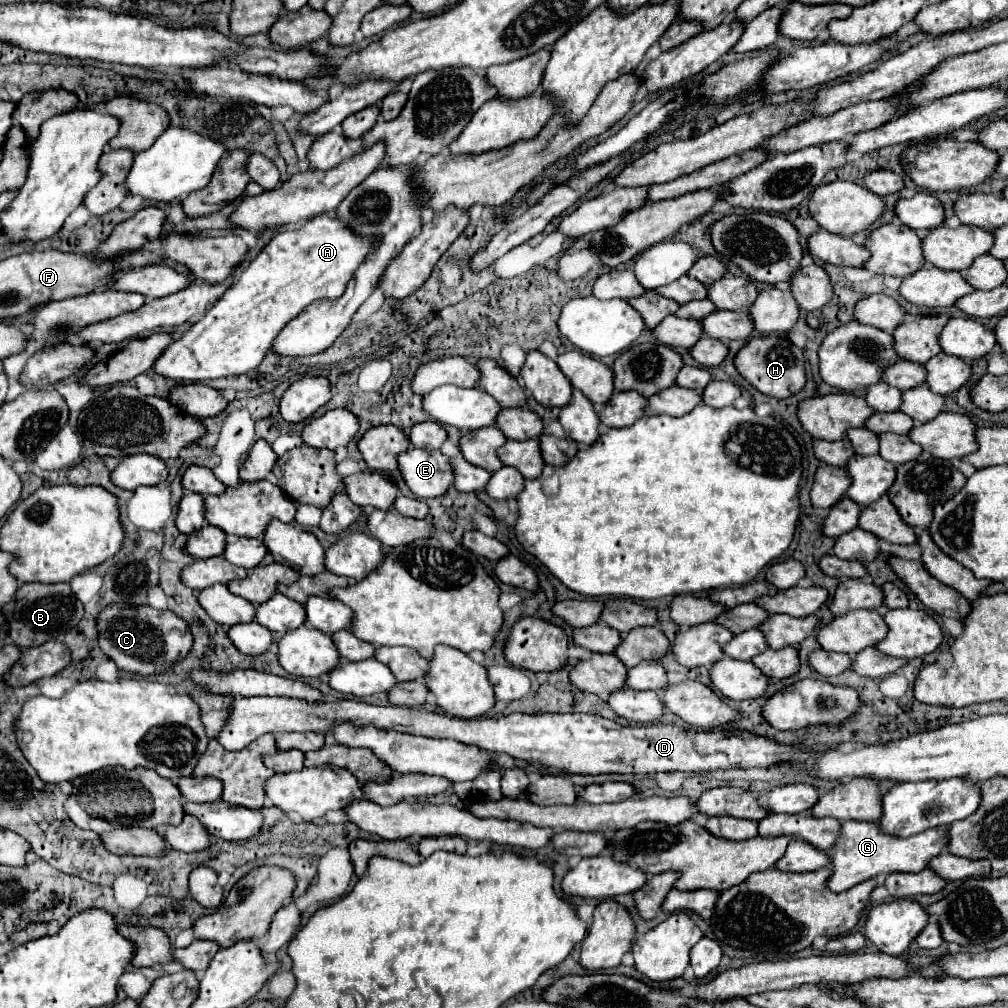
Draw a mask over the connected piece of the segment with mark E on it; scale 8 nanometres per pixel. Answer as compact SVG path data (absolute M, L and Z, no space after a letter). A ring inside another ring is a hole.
M408 448L398 454L398 470L418 498L442 496L452 486L452 468L440 450Z

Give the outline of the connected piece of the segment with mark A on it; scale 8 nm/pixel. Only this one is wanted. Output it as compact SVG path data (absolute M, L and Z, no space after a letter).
M326 214L316 216L312 222L306 224L306 228L282 230L264 246L264 250L254 260L248 262L248 266L224 292L224 296L196 324L192 324L192 328L180 340L170 344L162 352L162 356L154 364L154 372L174 378L176 382L202 382L222 376L238 376L258 368L266 354L272 352L272 344L280 330L296 314L300 314L314 300L338 298L344 292L344 286L348 284L360 262L364 262L372 246L372 240L352 234L352 230L344 226L336 216L330 218Z

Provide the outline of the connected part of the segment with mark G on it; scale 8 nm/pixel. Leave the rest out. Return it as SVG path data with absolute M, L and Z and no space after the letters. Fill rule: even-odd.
M846 820L842 822L840 842L836 842L832 850L828 850L828 854L832 856L832 870L834 870L832 878L828 880L828 888L832 892L844 892L878 874L924 870L928 862L938 854L942 854L946 848L948 848L948 832L942 828L930 828L910 838L900 838L882 832L878 822Z

